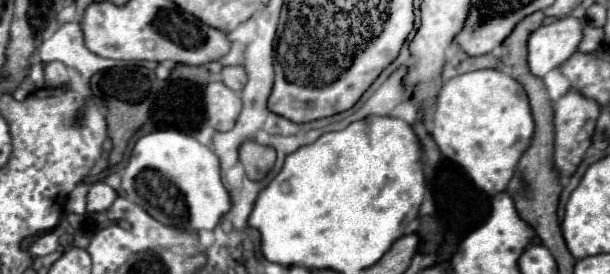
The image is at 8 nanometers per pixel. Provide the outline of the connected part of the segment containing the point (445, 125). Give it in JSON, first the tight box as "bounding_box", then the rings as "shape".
{"bounding_box":[433,70,535,194],"shape":[[[475,70],[445,82],[437,96],[433,138],[439,150],[457,162],[487,194],[507,190],[521,154],[529,148],[535,124],[523,86],[501,70]]]}

